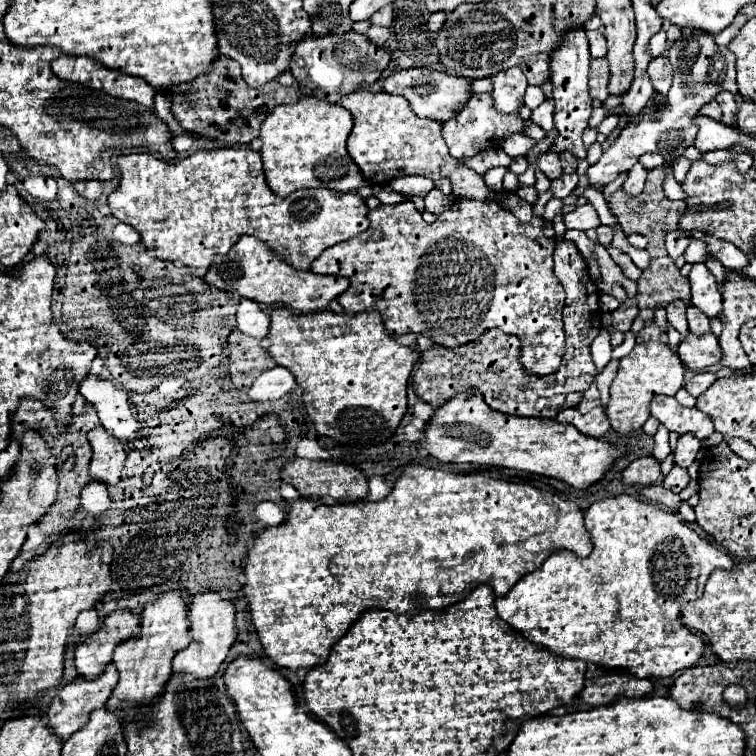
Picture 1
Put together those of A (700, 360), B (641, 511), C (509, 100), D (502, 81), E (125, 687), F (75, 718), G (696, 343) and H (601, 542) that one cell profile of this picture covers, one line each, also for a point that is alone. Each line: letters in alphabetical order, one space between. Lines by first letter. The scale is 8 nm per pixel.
A G
B H
C D
E
F

